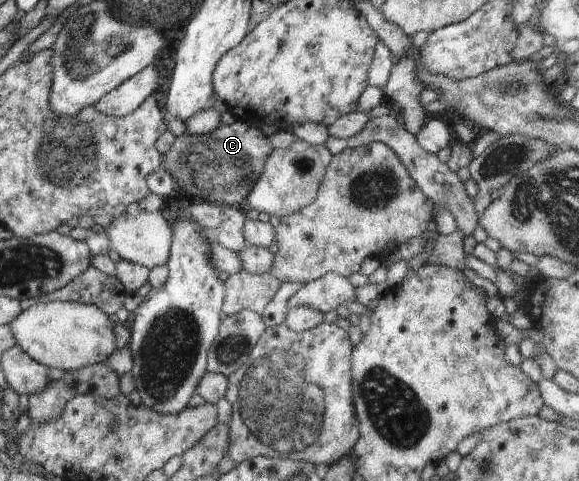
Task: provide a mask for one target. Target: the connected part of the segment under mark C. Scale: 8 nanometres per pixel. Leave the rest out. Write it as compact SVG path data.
M236 120L230 125L219 126L208 136L185 133L177 137L170 151L163 155L163 165L181 187L182 195L187 196L188 199L201 197L203 200L213 201L213 203L219 202L222 205L240 207L262 176L267 158L270 157L273 150L275 148L260 128L249 122Z

